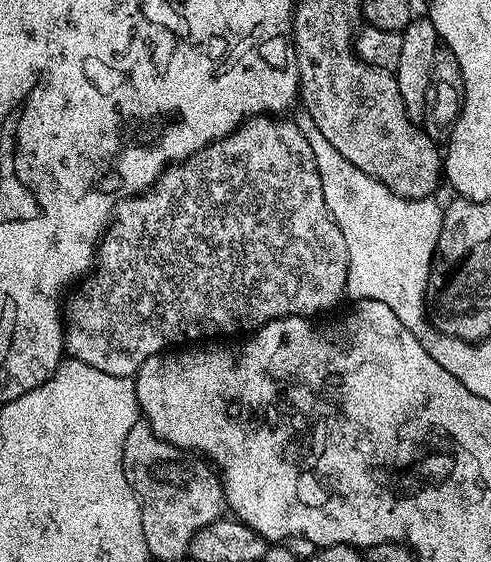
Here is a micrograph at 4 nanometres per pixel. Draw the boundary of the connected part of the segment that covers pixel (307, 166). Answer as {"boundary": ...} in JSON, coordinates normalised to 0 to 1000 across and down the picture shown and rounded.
{"boundary":[[[556,203],[511,206],[450,249],[426,256],[377,285],[346,292],[328,308],[328,315],[312,322],[308,333],[285,345],[236,358],[230,390],[198,438],[193,475],[185,488],[175,489],[138,521],[130,536],[132,626],[151,641],[167,641],[177,644],[177,651],[193,651],[193,658],[210,658],[210,665],[271,673],[277,671],[283,651],[299,644],[299,637],[379,609],[409,609],[420,601],[475,601],[466,598],[479,596],[481,591],[507,594],[544,573],[578,562],[652,564],[646,562],[652,555],[682,546],[695,527],[705,525],[703,504],[711,479],[707,431],[699,431],[699,416],[658,359],[660,336],[660,327],[650,324],[642,274],[633,274],[633,260],[625,246],[617,246],[617,231],[609,231],[609,224],[599,221],[595,212],[566,210]]]}

